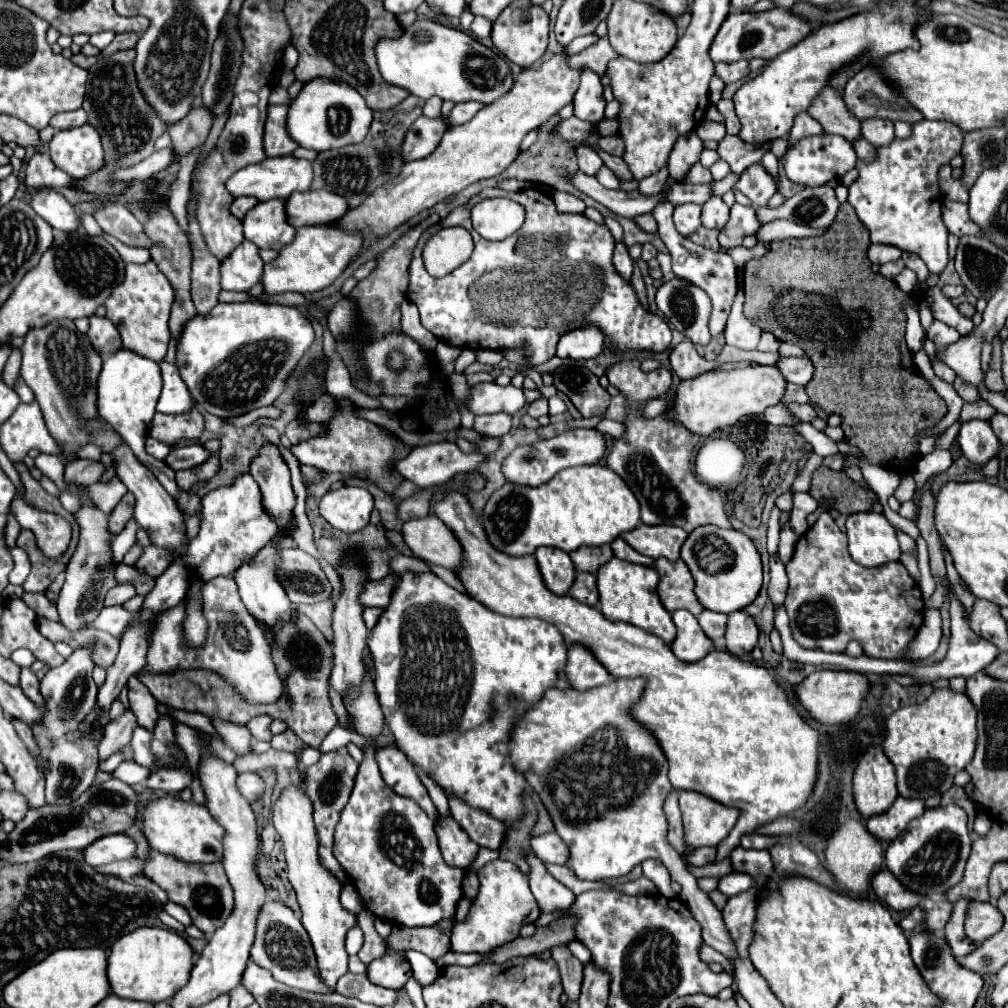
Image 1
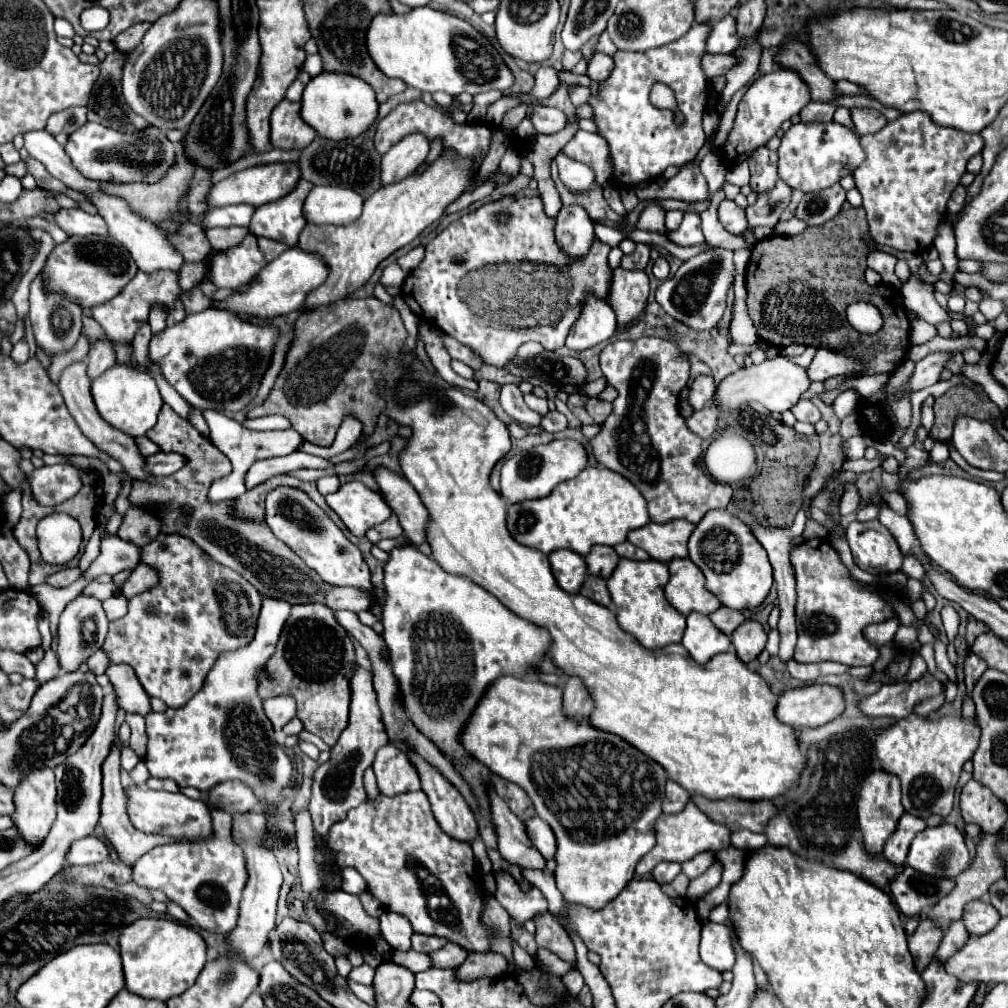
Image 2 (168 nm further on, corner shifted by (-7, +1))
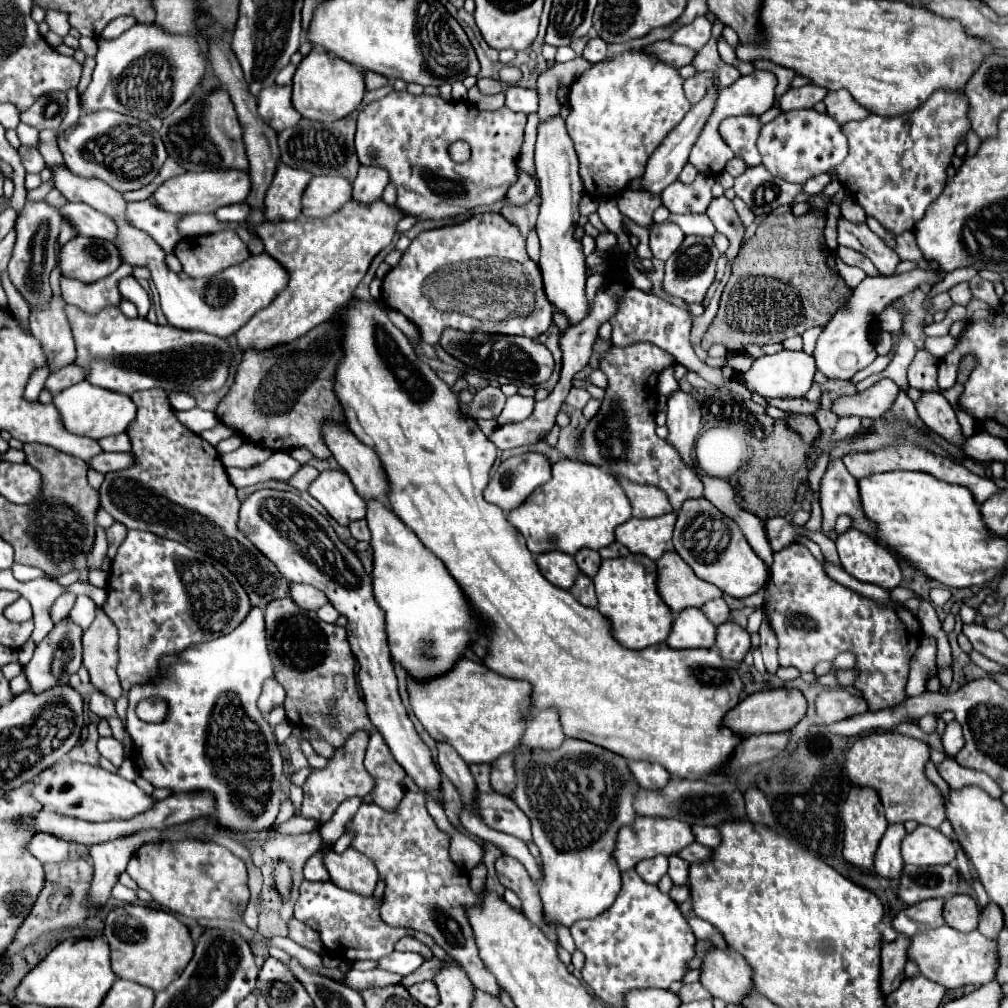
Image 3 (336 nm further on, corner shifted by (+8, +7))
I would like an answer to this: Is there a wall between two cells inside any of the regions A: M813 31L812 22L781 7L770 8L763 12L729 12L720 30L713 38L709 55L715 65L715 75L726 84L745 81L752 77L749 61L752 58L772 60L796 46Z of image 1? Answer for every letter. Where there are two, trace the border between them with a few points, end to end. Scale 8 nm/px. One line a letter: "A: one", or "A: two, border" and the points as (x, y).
A: two, border (748, 61), (740, 58), (731, 63), (718, 62), (714, 64)

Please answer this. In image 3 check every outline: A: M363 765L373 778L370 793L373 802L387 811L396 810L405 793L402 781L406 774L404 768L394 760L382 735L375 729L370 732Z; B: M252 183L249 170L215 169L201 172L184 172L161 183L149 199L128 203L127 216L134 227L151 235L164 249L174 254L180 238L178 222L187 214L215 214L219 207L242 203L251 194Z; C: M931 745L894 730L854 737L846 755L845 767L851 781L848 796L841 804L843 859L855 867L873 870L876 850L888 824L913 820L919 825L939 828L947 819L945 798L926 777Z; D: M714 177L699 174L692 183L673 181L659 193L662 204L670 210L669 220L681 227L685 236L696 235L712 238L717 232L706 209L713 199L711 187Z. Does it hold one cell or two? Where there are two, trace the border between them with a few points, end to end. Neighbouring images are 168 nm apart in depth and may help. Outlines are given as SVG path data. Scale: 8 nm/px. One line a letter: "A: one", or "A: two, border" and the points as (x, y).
A: one
B: two, border (152, 197), (154, 202), (165, 210), (185, 214)
C: two, border (852, 785), (871, 786), (878, 793), (880, 802), (883, 805), (884, 818), (888, 823)
D: two, border (704, 212), (687, 213), (671, 214)

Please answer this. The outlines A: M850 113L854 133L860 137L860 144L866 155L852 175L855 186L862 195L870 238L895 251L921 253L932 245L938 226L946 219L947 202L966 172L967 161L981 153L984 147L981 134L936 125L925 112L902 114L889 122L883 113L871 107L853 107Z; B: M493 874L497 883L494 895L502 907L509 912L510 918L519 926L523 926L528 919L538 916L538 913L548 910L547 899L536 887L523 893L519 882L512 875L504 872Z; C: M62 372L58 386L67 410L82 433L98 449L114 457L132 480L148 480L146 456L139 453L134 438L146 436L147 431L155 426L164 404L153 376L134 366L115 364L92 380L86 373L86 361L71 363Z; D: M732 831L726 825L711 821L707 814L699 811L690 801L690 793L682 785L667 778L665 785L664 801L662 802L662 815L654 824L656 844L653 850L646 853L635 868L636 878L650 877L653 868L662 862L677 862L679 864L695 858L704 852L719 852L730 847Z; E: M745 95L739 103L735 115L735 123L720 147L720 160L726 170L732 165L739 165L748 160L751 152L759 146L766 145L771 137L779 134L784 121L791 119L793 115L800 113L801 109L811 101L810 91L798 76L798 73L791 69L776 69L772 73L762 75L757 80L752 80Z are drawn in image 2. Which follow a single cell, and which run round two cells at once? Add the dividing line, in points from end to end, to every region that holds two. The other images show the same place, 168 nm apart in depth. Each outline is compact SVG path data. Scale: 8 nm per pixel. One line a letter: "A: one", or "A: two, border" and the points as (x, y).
A: two, border (887, 121), (877, 131), (868, 132), (860, 137)
B: one
C: two, border (92, 380), (90, 394), (98, 414), (108, 424), (130, 434), (133, 438)
D: two, border (689, 799), (681, 812), (668, 815), (662, 814)
E: one

